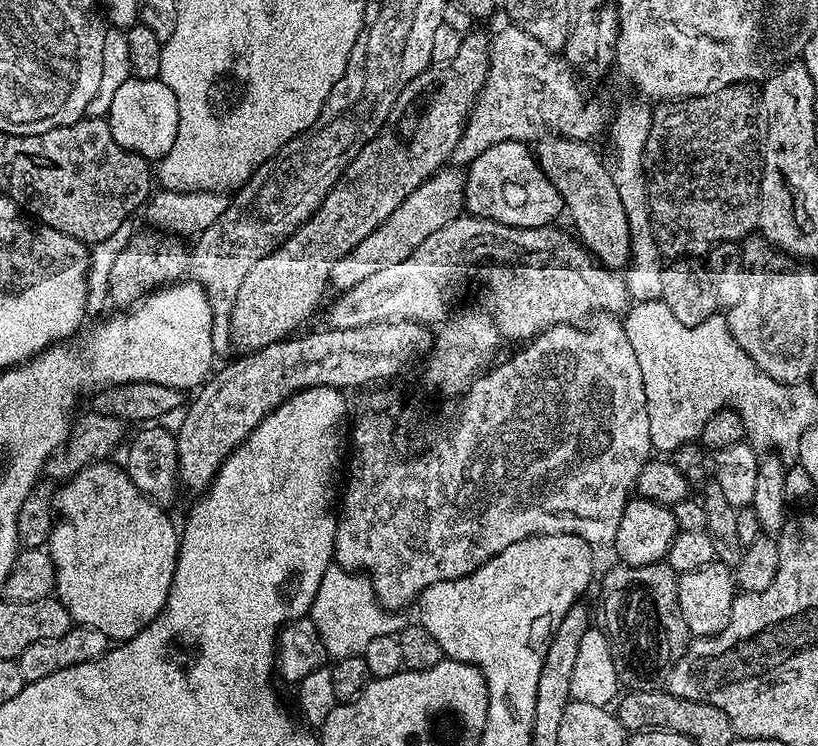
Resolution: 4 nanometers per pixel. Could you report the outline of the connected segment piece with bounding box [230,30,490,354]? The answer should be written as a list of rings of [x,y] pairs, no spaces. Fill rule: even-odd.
[[[473,30],[464,36],[461,48],[450,62],[439,66],[429,66],[418,78],[414,78],[404,87],[402,94],[394,102],[390,114],[384,125],[358,150],[358,154],[346,166],[346,170],[334,182],[332,189],[326,194],[326,198],[318,206],[318,210],[310,219],[304,221],[302,227],[294,230],[290,238],[286,238],[266,258],[258,258],[254,266],[242,278],[242,286],[238,286],[238,294],[234,298],[234,310],[230,314],[230,326],[232,327],[233,345],[241,353],[257,352],[260,348],[270,346],[279,340],[289,339],[293,334],[299,333],[300,328],[316,312],[316,307],[324,300],[324,291],[329,291],[334,262],[366,234],[372,234],[398,206],[422,182],[426,182],[434,173],[440,171],[452,160],[452,154],[458,142],[462,138],[464,123],[468,121],[468,114],[472,105],[476,103],[484,83],[488,80],[488,46],[490,43],[489,33]]]

